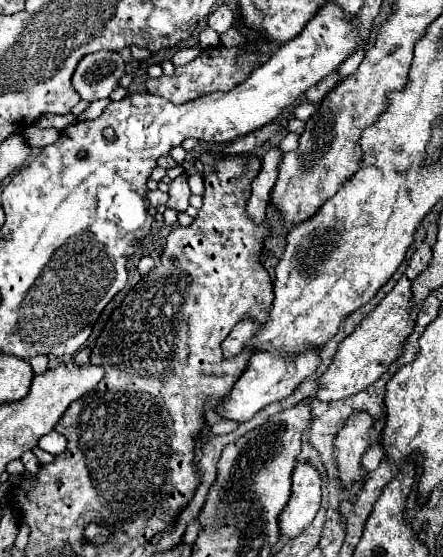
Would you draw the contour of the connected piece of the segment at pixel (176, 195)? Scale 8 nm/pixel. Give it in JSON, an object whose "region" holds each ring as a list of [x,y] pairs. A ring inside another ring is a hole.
{"region":[[[182,173],[182,175],[178,175],[172,183],[170,183],[170,191],[168,191],[168,195],[170,195],[170,199],[168,199],[168,207],[172,207],[172,209],[176,209],[176,211],[186,211],[186,207],[188,207],[188,199],[190,199],[190,187],[188,187],[188,183],[186,183],[186,179],[188,179],[188,175],[186,173]]]}

